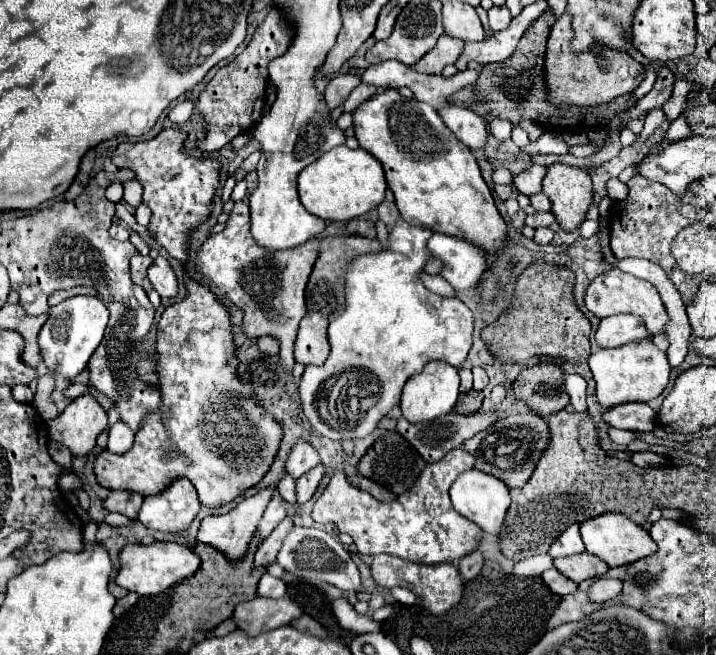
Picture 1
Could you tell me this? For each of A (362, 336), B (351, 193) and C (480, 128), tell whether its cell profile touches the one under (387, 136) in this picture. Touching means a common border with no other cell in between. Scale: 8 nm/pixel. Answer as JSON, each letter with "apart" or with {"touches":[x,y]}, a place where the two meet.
{"A":{"touches":[417,224]},"B":{"touches":[379,163]},"C":{"touches":[453,132]}}

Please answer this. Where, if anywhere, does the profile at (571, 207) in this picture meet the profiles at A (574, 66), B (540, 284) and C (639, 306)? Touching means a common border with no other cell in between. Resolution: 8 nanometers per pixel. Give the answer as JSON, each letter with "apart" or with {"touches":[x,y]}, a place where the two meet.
{"A":"apart","B":"apart","C":"apart"}

